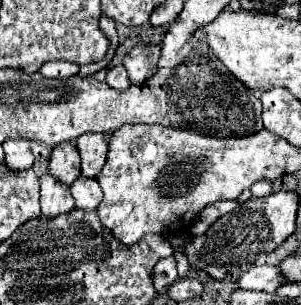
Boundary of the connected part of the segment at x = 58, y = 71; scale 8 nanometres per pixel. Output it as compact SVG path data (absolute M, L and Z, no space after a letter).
M51 61L47 65L43 65L43 69L39 71L43 77L53 77L53 79L69 79L73 75L79 73L79 65L75 63L67 63L67 61Z

